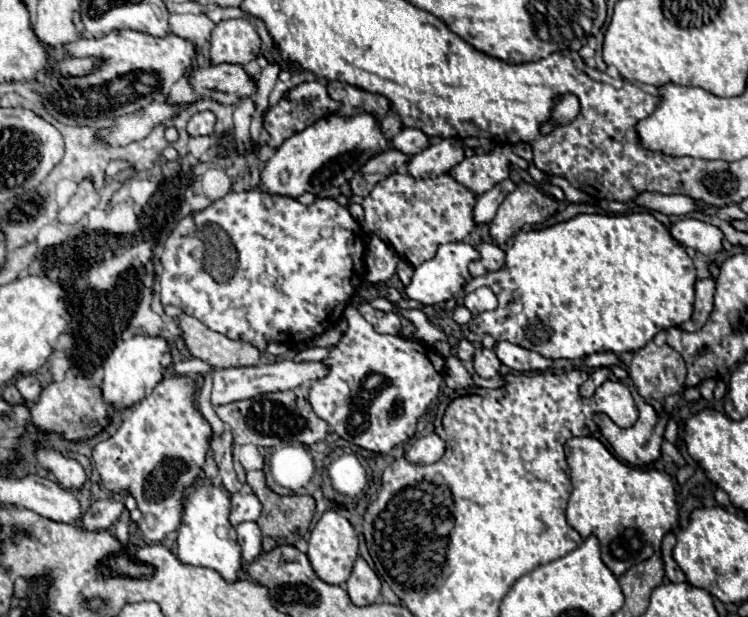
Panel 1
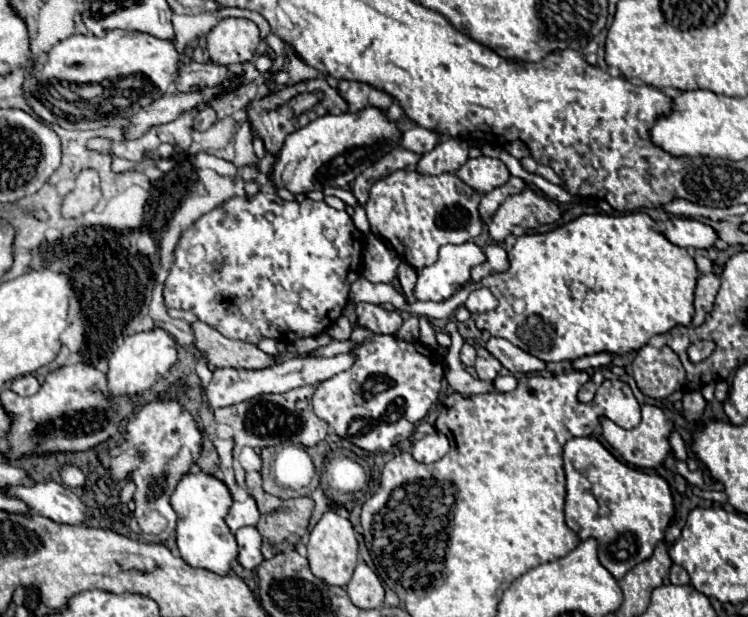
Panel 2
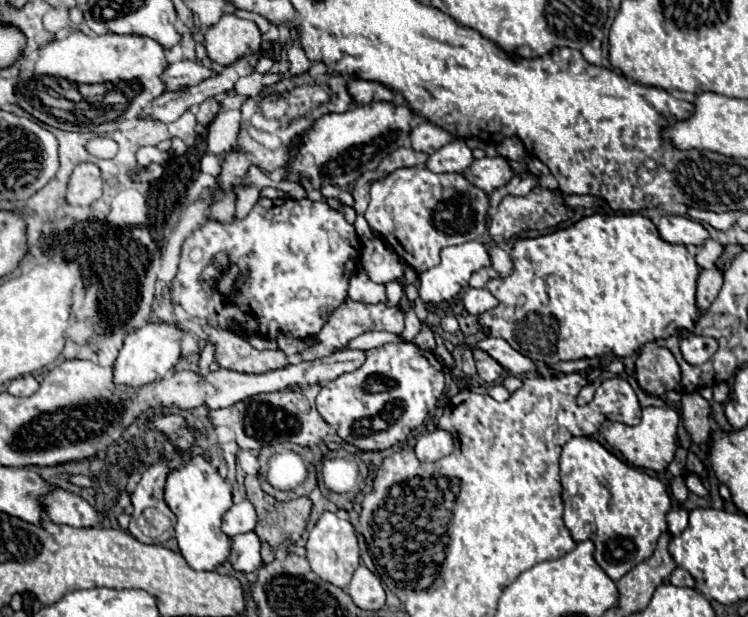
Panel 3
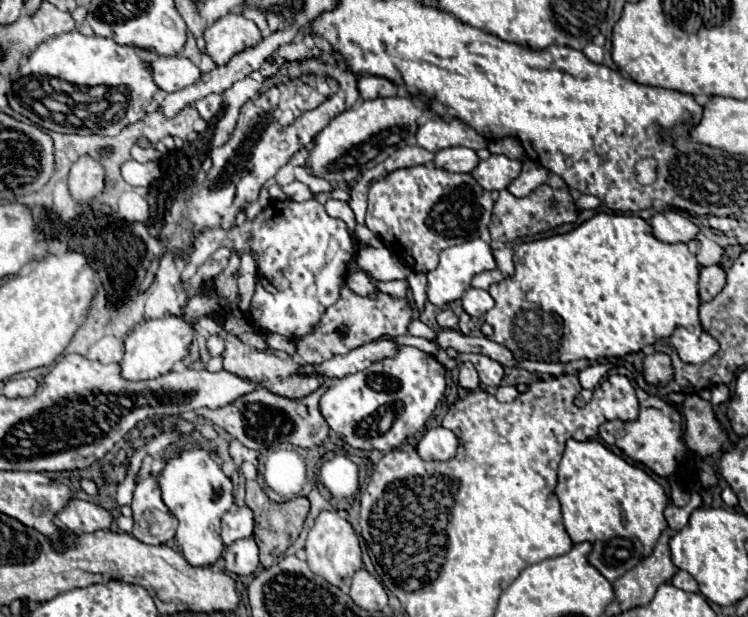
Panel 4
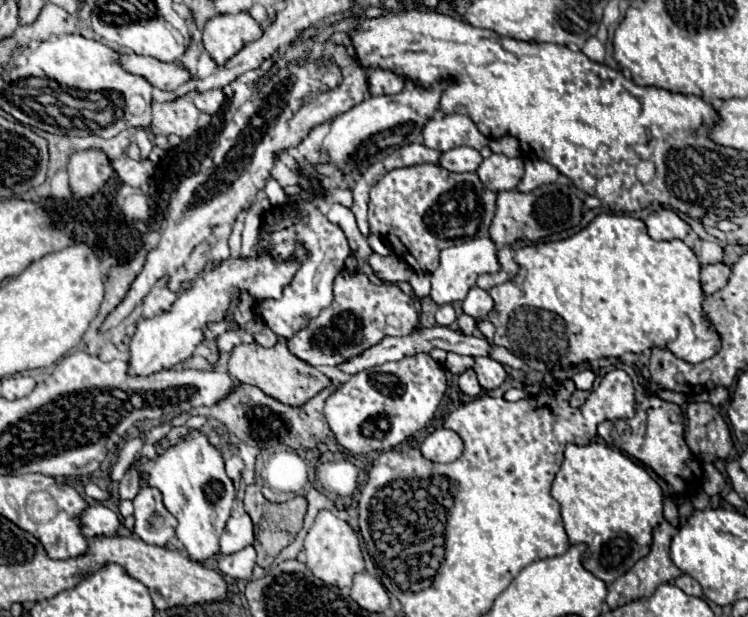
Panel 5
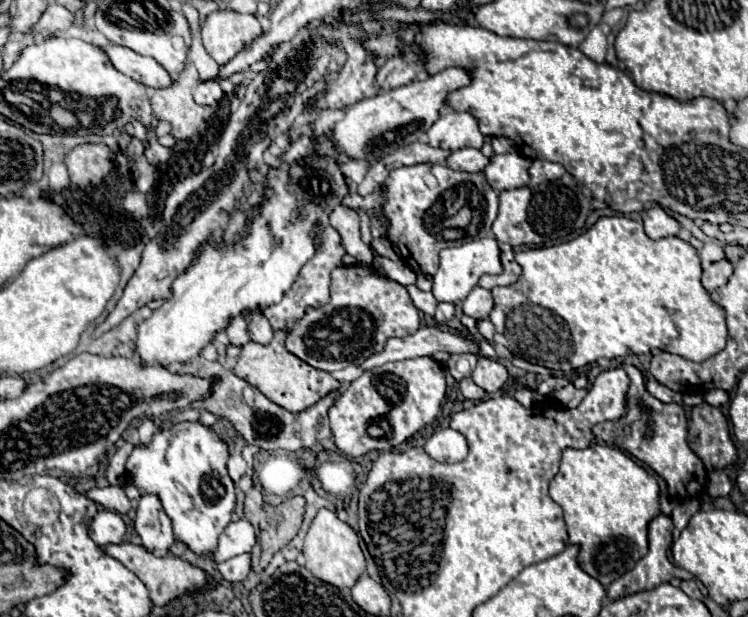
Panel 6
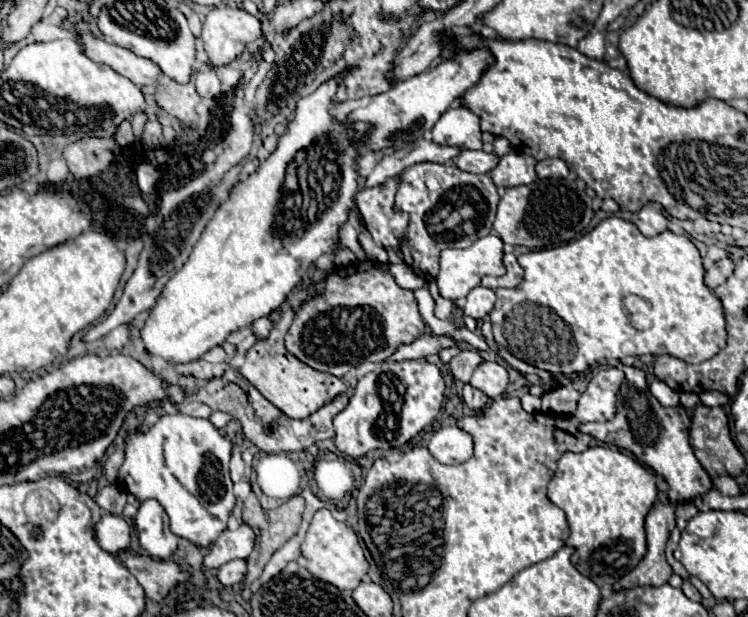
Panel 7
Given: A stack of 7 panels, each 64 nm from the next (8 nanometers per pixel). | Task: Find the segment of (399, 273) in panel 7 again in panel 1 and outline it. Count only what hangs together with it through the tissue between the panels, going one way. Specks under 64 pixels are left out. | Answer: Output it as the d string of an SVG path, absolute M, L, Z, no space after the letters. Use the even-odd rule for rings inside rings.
M372 236L364 260L366 260L366 282L378 284L378 282L388 282L392 278L400 258L378 236Z

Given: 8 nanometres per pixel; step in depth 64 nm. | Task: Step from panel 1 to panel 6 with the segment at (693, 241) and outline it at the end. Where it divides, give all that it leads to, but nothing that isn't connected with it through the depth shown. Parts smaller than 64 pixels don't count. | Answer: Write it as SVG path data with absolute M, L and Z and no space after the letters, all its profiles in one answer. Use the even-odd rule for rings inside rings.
M652 208L644 214L644 232L648 238L656 240L656 238L664 238L664 236L676 236L680 230L680 224L670 218L662 208Z

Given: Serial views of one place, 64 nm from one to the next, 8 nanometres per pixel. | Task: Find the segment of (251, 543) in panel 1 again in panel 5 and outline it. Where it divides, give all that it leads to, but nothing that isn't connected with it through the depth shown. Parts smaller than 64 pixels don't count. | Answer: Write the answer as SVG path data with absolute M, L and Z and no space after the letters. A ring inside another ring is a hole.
M252 546L230 554L230 556L220 556L218 558L218 568L222 574L234 578L234 580L242 580L246 576L252 576L252 568L256 564L256 552Z

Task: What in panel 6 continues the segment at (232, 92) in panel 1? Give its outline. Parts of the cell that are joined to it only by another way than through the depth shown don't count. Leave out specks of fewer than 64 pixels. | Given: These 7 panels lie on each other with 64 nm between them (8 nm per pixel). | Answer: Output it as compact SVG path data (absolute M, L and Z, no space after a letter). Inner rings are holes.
M106 44L106 46L102 46L102 50L118 72L130 76L132 80L136 80L144 86L164 88L164 86L172 84L170 74L152 58L140 56L140 54L132 52L130 48L124 48L118 44Z

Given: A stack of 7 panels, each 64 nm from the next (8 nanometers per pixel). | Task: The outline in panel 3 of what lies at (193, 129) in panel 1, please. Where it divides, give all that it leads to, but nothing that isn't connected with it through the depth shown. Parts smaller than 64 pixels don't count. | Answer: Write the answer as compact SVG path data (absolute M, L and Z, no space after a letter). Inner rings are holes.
M208 98L204 104L200 104L200 106L198 106L196 118L198 118L198 122L200 122L202 126L208 126L208 124L216 118L218 110L220 110L220 104L218 104L214 98Z

